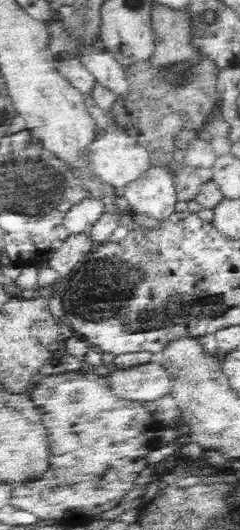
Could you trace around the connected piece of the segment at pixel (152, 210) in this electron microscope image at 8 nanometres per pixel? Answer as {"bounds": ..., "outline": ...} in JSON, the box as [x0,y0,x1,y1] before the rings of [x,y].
{"bounds":[124,166,178,223],"outline":[[[150,166],[146,174],[128,188],[124,189],[124,197],[132,208],[132,212],[144,214],[164,223],[176,212],[174,206],[178,202],[172,175],[164,166]]]}

